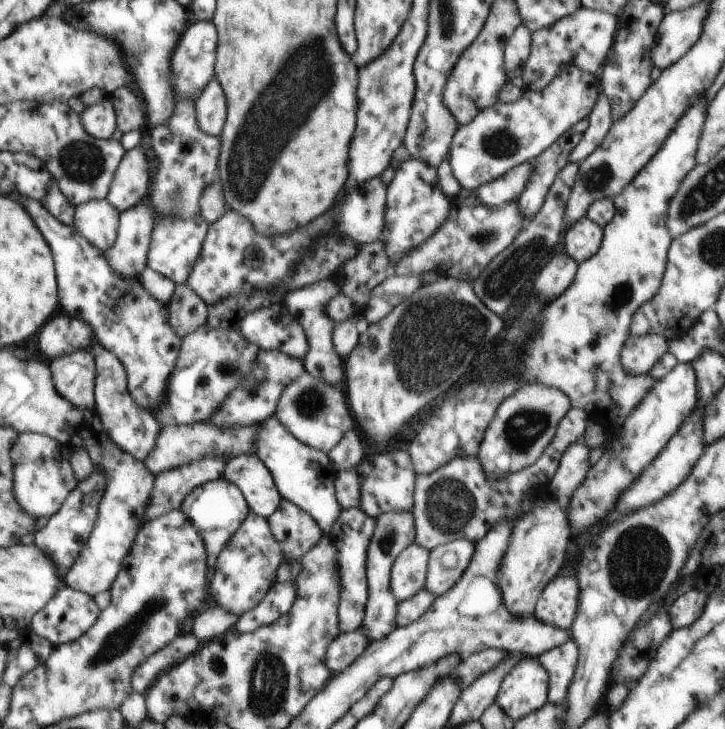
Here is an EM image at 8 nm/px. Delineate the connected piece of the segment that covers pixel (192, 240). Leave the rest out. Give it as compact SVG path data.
M196 216L192 220L156 219L155 230L151 236L150 256L147 257L148 267L169 278L175 285L187 284L192 266L195 266L195 260L200 256L208 227L209 224L203 216Z

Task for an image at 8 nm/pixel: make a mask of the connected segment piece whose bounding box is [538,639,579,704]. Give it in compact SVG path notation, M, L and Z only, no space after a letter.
M572 639L566 641L562 646L547 650L538 657L539 663L549 676L548 702L552 704L565 702L572 673L577 667L578 660L578 646Z

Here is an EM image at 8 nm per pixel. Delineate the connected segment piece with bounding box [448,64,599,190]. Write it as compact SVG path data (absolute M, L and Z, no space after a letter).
M568 64L542 90L525 90L511 103L498 101L481 110L472 122L459 125L448 152L454 178L462 187L476 190L511 168L534 160L562 134L589 116L599 95L596 79L596 75Z

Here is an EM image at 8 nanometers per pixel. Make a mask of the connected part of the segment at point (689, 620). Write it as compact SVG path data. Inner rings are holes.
M691 589L678 597L675 597L672 605L668 606L668 615L674 629L690 626L696 622L706 606L707 594Z

